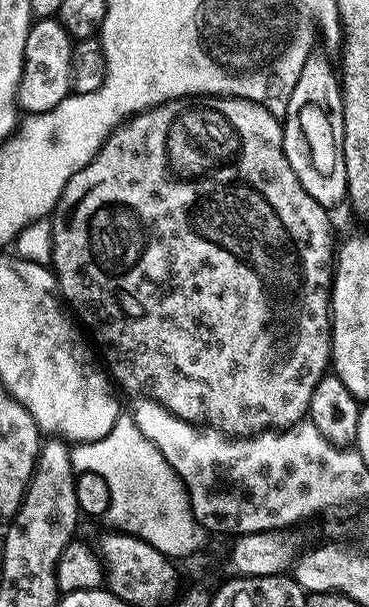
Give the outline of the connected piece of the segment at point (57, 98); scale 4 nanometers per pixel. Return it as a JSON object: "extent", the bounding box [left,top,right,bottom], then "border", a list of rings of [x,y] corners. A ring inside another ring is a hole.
{"extent":[18,18,75,113],"border":[[[38,18],[31,23],[28,30],[28,42],[24,48],[22,78],[18,83],[18,102],[27,113],[52,110],[60,106],[60,102],[64,102],[66,96],[71,95],[74,82],[74,46],[75,41],[68,30],[56,18]]]}

